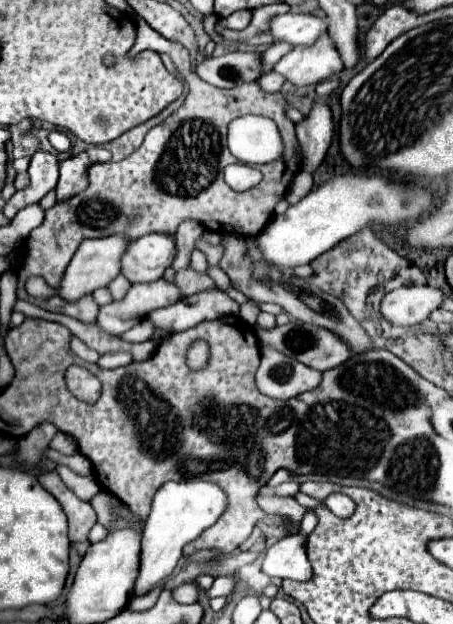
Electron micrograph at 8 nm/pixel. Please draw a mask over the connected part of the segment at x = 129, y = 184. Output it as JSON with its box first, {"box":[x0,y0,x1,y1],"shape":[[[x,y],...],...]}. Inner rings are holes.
{"box":[17,18,301,302],"shape":[[[135,18],[135,20],[137,20],[139,38],[135,40],[135,46],[131,48],[129,56],[135,56],[137,52],[143,52],[143,50],[169,54],[169,58],[175,64],[177,74],[189,86],[185,104],[177,112],[173,112],[163,124],[151,128],[147,132],[143,144],[131,156],[127,156],[119,162],[91,164],[89,166],[89,186],[87,186],[87,190],[71,196],[67,202],[57,202],[53,208],[47,210],[45,222],[39,228],[35,228],[23,240],[23,244],[19,248],[19,252],[23,256],[21,264],[17,266],[17,298],[19,300],[31,302],[31,296],[25,292],[25,280],[29,276],[43,276],[51,288],[59,288],[59,282],[63,278],[63,270],[67,268],[67,264],[69,264],[71,256],[75,254],[75,250],[79,248],[81,240],[85,240],[85,238],[103,238],[103,236],[111,236],[111,234],[127,234],[131,240],[137,240],[139,236],[145,236],[145,234],[151,234],[151,232],[175,234],[177,226],[187,218],[199,220],[203,226],[207,226],[209,230],[213,230],[217,234],[239,234],[239,236],[247,236],[247,238],[257,236],[263,230],[263,226],[267,226],[267,222],[271,220],[277,202],[283,200],[291,180],[295,178],[295,174],[301,168],[301,150],[299,150],[299,142],[297,142],[297,136],[295,136],[295,124],[285,116],[287,100],[283,98],[283,94],[279,94],[279,92],[277,94],[267,94],[255,82],[241,84],[241,86],[231,88],[231,90],[215,88],[215,86],[203,82],[195,74],[195,68],[189,60],[189,52],[187,52],[185,46],[181,46],[179,42],[171,42],[171,40],[163,38],[143,18]],[[245,114],[259,114],[259,116],[269,116],[271,120],[275,120],[275,124],[277,124],[277,128],[283,136],[285,152],[279,160],[261,166],[263,180],[255,188],[245,190],[245,192],[235,192],[223,180],[223,168],[227,164],[237,162],[237,158],[231,156],[231,152],[227,148],[227,126],[229,126],[231,120],[235,120],[239,116],[245,116]]]}

